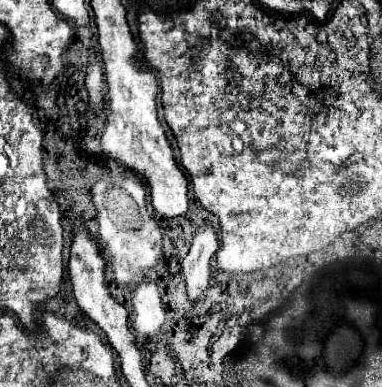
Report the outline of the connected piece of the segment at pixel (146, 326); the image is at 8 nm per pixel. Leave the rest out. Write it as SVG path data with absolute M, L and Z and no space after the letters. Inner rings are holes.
M142 282L132 290L132 306L134 306L134 330L144 336L154 336L162 330L166 322L166 310L158 294L158 286L154 282Z

